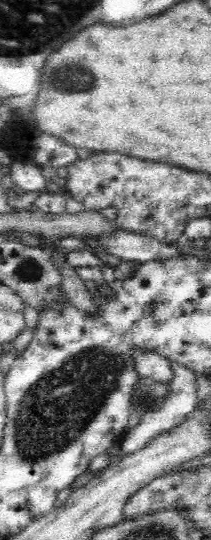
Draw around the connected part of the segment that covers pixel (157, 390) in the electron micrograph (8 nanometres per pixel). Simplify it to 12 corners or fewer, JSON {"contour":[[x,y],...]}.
{"contour":[[137,375],[130,395],[130,417],[115,439],[163,407],[169,382]]}

